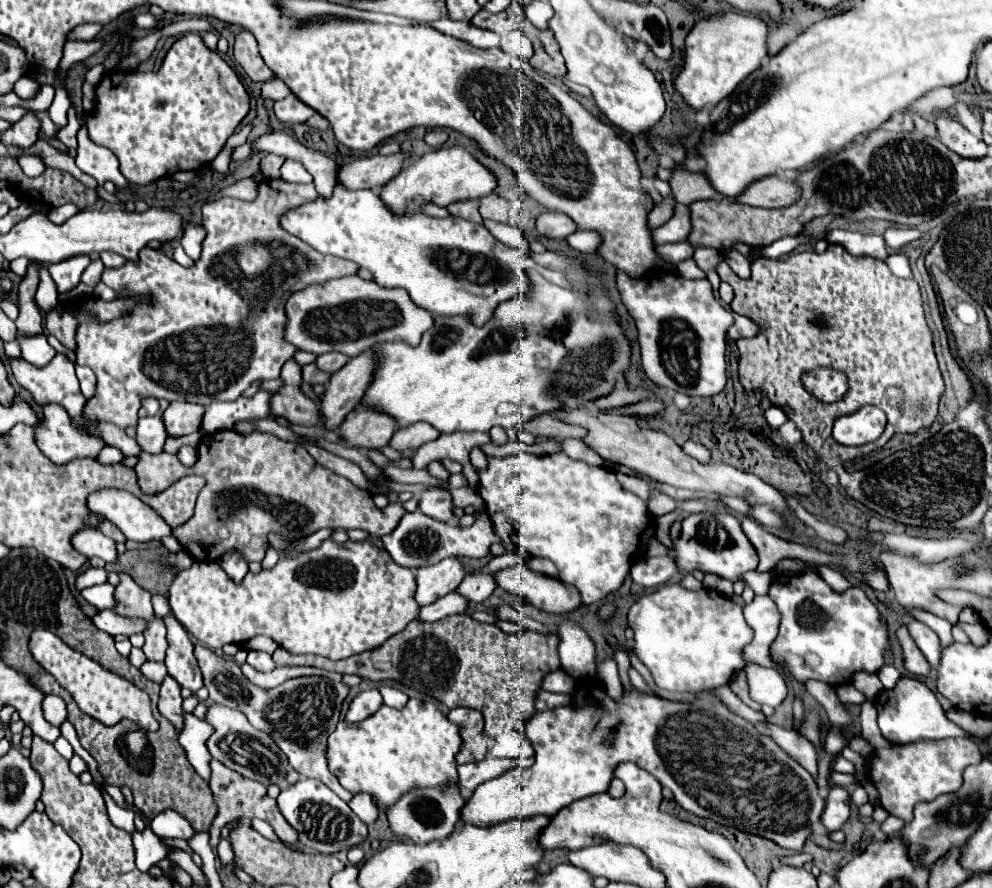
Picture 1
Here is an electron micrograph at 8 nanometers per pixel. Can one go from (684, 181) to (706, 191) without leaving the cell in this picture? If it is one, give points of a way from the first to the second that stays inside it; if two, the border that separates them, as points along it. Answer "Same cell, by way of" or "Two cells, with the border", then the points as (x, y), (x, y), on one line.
Same cell, by way of (695, 187)

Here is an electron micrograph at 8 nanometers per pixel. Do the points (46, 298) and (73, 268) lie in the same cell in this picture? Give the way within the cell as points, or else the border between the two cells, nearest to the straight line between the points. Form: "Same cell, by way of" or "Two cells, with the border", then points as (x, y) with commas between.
Two cells, with the border (49, 264), (49, 273), (51, 274), (53, 281), (55, 281), (55, 283), (57, 284), (58, 292), (60, 292)

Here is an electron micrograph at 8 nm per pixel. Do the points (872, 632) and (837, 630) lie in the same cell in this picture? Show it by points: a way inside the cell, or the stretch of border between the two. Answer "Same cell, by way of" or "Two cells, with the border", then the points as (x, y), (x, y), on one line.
Same cell, by way of (869, 630)

